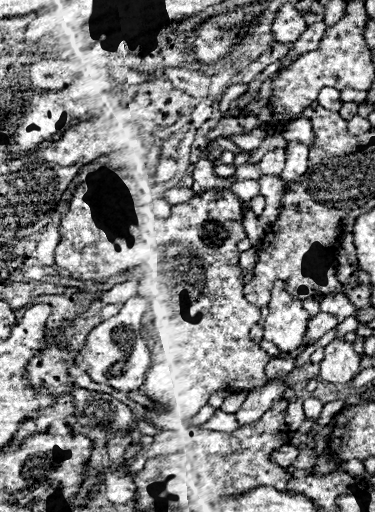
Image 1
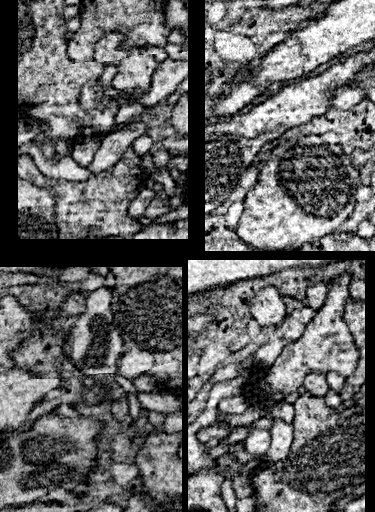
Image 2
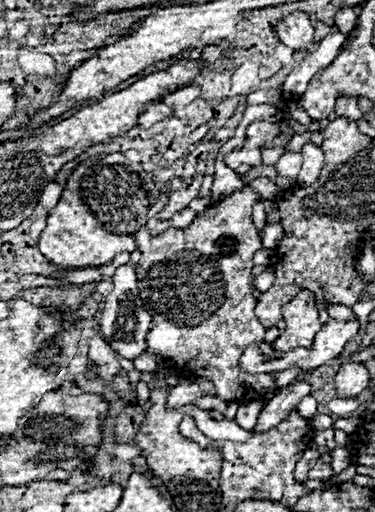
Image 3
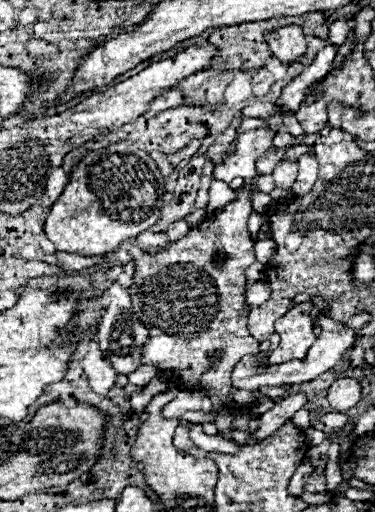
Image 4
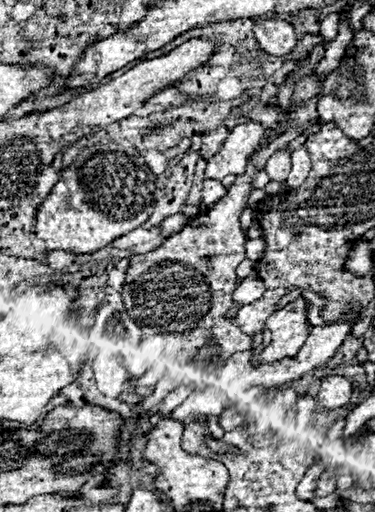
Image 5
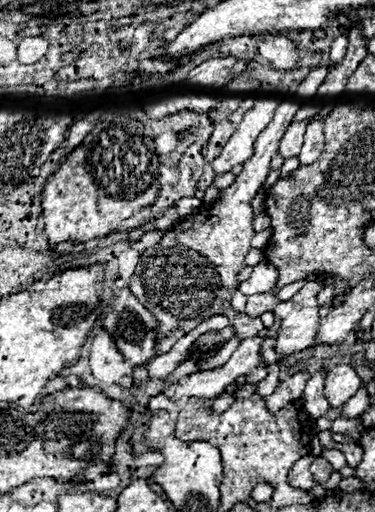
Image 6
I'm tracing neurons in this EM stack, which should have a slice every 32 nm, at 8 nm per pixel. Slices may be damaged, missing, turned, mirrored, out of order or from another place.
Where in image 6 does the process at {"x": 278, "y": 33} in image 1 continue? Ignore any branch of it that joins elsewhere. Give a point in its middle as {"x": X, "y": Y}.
{"x": 281, "y": 53}

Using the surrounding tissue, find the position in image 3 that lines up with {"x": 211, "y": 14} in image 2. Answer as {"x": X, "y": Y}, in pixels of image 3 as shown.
{"x": 12, "y": 30}

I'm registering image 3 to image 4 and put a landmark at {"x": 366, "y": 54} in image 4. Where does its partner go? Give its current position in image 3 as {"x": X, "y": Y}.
{"x": 373, "y": 41}

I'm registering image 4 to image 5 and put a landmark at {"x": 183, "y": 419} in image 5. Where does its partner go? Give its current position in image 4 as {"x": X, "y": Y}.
{"x": 174, "y": 416}

